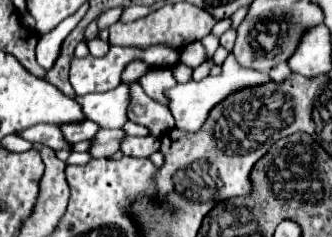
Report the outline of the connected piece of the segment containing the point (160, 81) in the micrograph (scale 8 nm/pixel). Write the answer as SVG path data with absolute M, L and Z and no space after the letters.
M170 68L150 70L150 72L146 72L144 76L140 76L136 82L142 86L142 90L144 90L152 100L156 100L156 102L160 102L160 104L164 104L164 106L170 104L170 100L166 98L164 92L166 92L168 88L174 88L174 86L178 84Z

